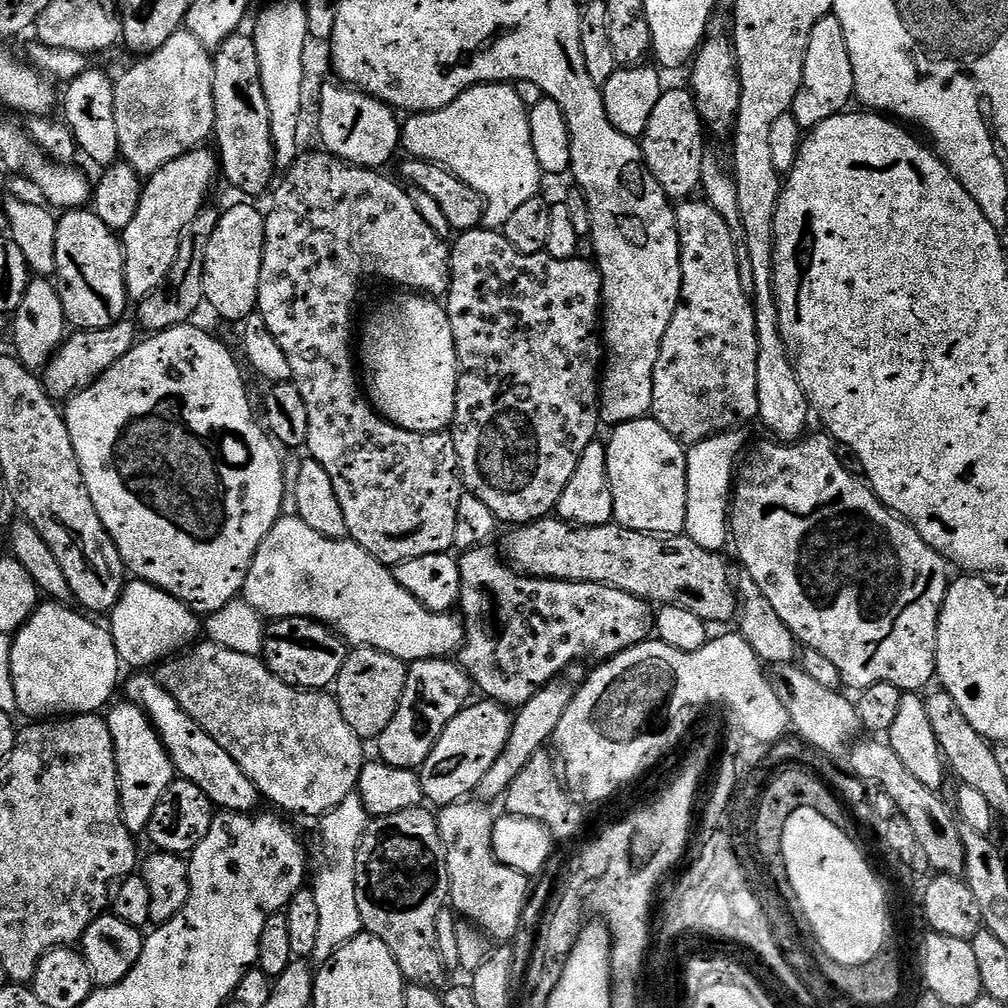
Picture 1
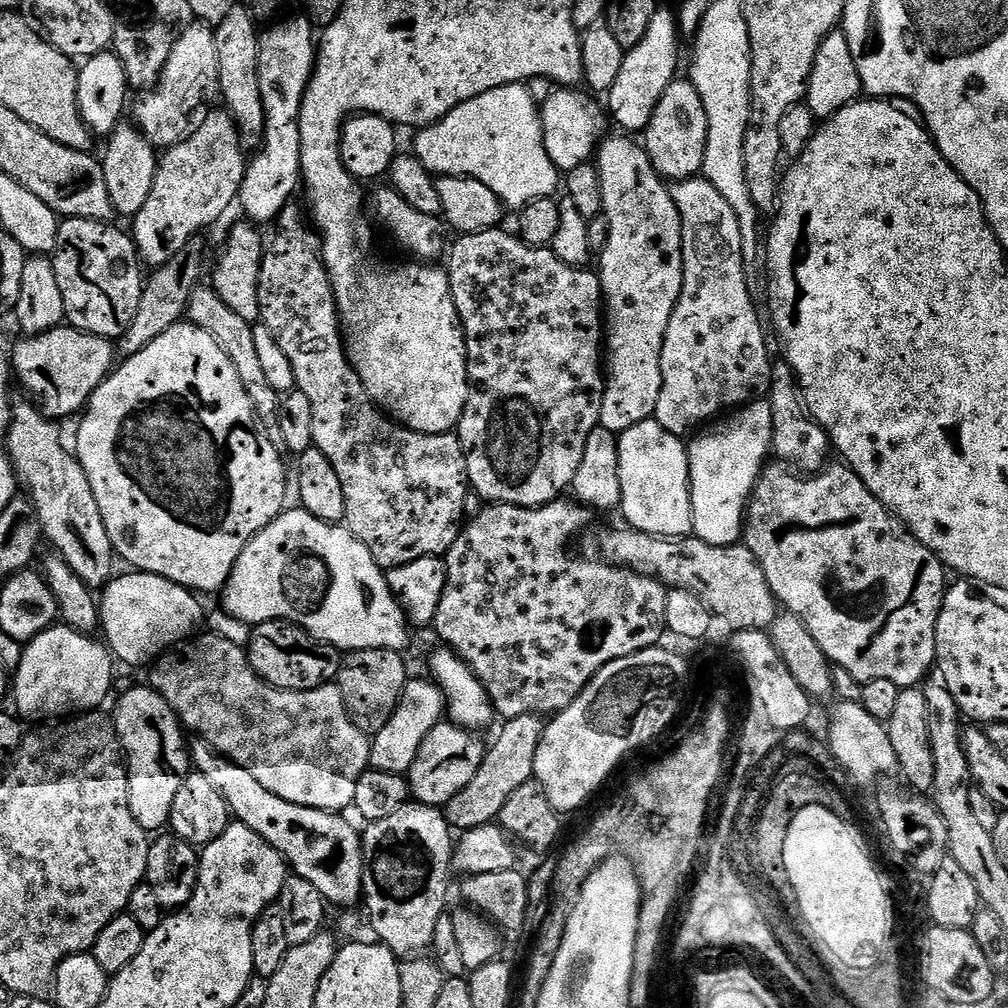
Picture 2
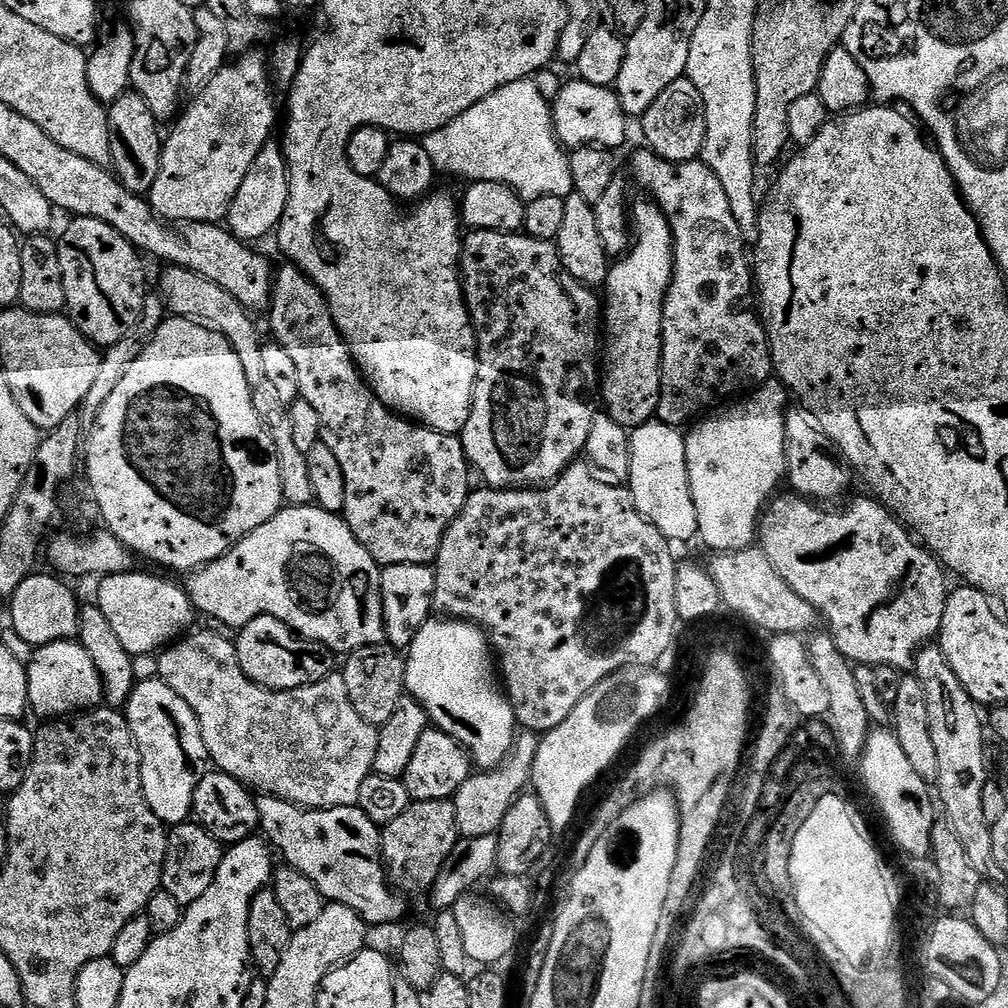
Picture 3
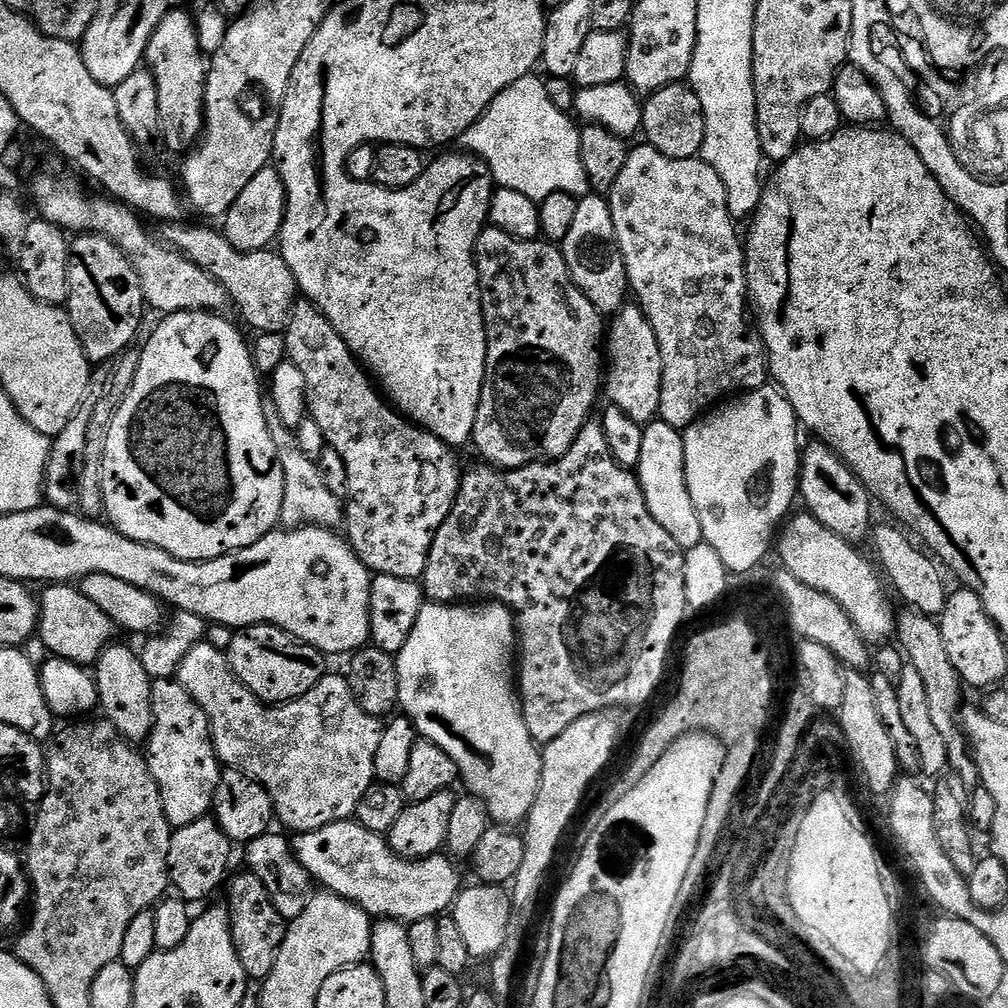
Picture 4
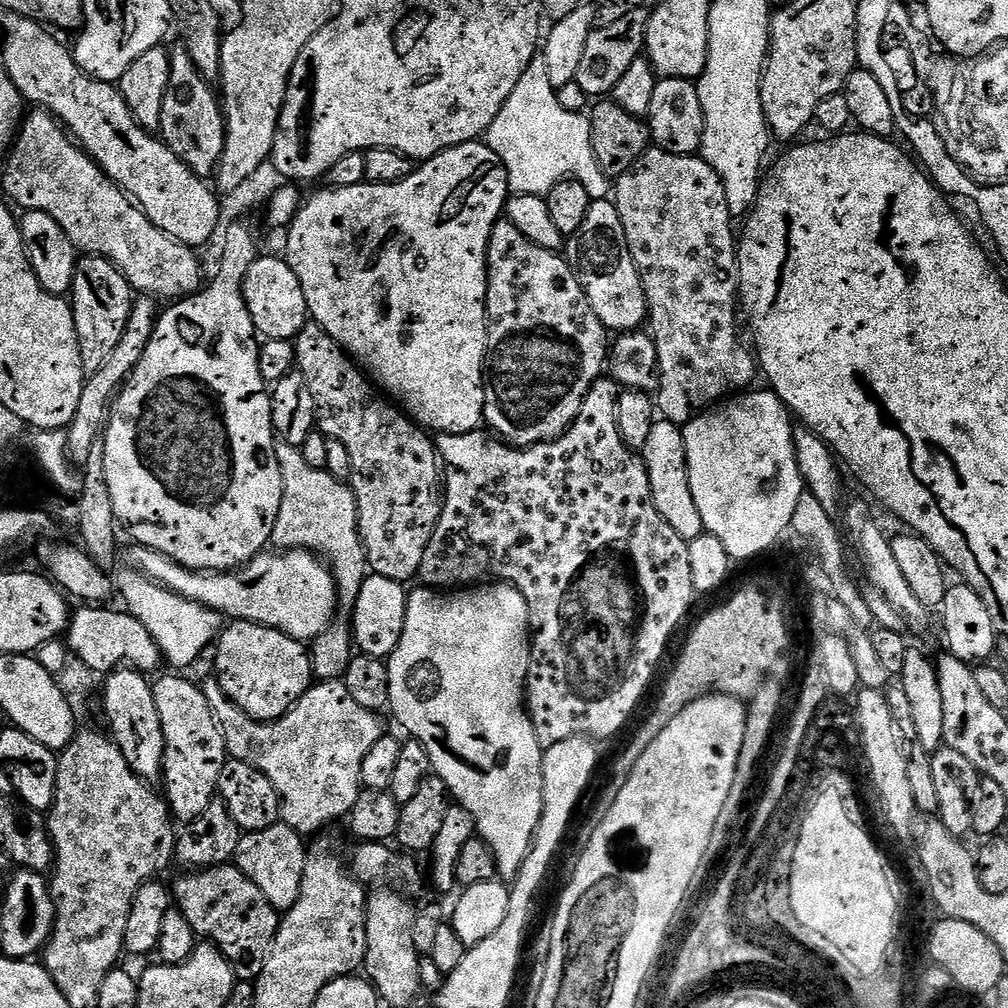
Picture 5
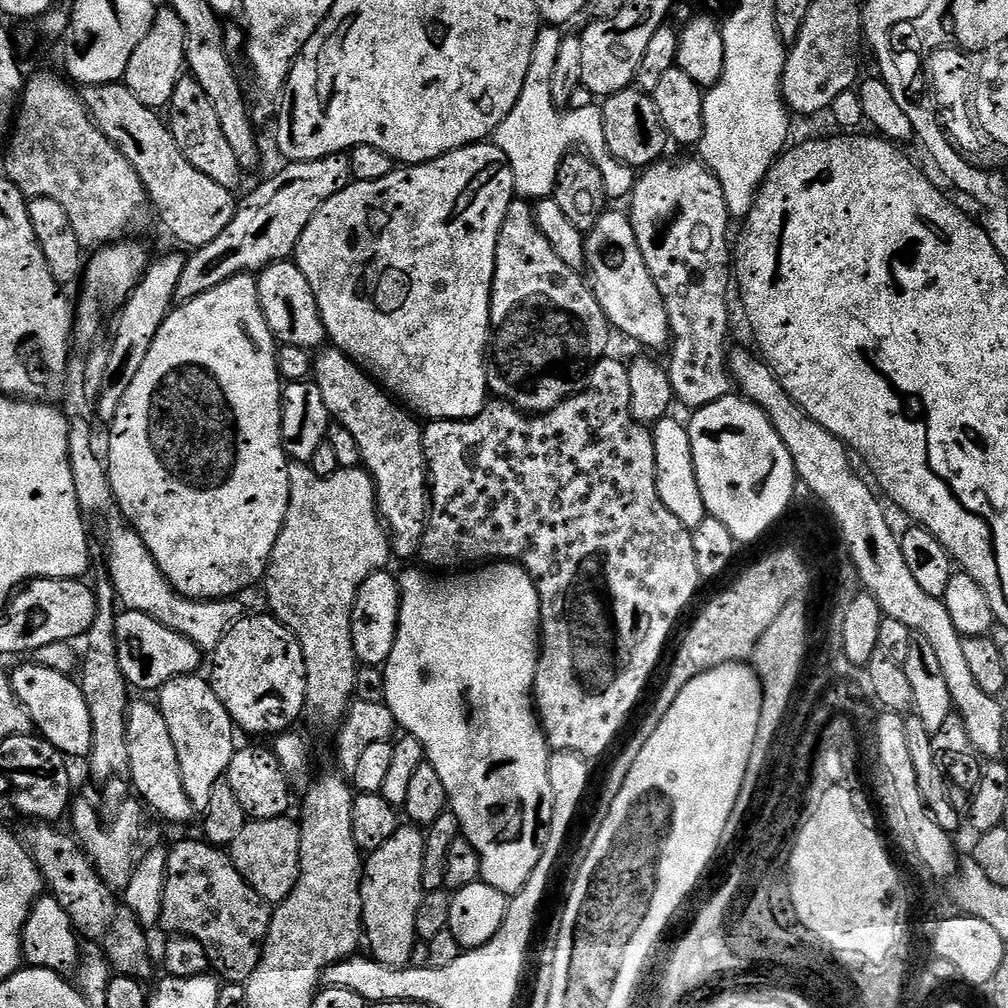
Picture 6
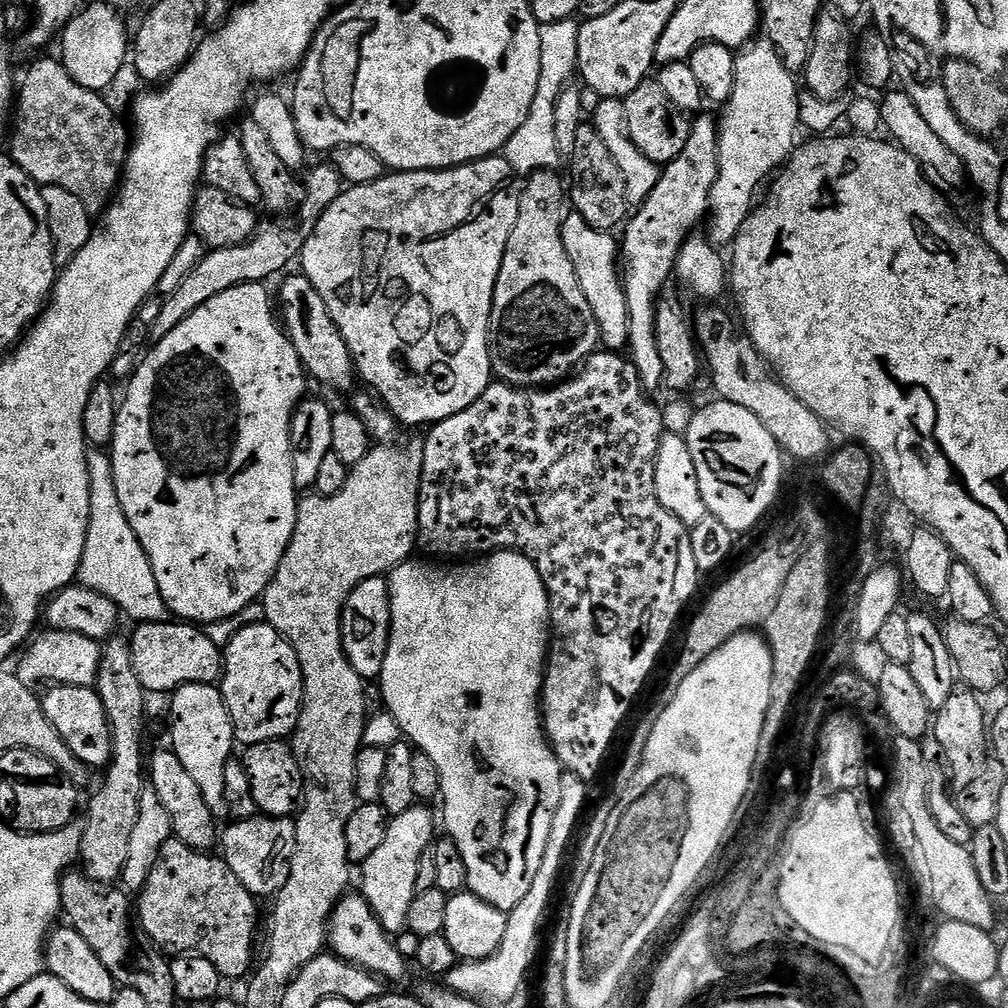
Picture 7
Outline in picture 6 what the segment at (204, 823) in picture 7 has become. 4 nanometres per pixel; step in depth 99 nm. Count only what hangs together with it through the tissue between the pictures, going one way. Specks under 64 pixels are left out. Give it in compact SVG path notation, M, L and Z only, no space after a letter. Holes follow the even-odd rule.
M133 699L128 706L126 722L126 743L129 746L130 766L127 775L136 787L135 795L157 817L169 820L172 824L184 824L197 815L194 806L182 784L182 770L178 766L178 750L174 750L174 738L170 738L170 726L162 718L159 707L151 699Z

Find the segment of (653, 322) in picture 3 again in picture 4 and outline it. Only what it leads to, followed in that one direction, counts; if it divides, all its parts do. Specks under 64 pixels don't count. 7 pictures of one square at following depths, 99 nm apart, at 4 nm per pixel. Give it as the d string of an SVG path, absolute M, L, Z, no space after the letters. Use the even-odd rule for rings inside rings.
M625 306L611 317L606 332L606 375L602 388L611 407L622 410L622 414L641 426L651 424L660 415L662 354L654 326L639 306Z

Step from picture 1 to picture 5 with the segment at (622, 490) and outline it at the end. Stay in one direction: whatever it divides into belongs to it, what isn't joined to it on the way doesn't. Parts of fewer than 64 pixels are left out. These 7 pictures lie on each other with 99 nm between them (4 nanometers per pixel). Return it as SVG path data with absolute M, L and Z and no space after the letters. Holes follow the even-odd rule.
M663 418L657 419L650 430L650 438L646 438L642 455L650 474L650 490L654 494L654 506L658 506L658 514L662 514L662 518L666 518L670 526L674 526L674 534L678 534L683 540L690 541L705 535L702 514L698 514L698 506L694 506L694 494L690 490L681 425Z

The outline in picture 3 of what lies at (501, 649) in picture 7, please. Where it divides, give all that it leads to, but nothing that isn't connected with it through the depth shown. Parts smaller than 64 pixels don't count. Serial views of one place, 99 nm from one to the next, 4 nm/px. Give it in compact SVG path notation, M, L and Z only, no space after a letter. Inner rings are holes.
M430 618L422 626L422 630L418 630L418 634L414 638L414 642L406 649L406 682L404 683L407 695L413 700L417 700L426 710L429 721L435 727L440 728L446 734L450 734L450 738L454 738L467 750L472 758L472 763L477 769L487 770L497 768L508 757L508 753L512 751L512 743L516 741L518 735L518 725L516 715L509 702L505 689L502 687L501 681L498 679L497 669L494 667L494 653L490 647L490 641L483 628L467 621L454 620L451 618Z

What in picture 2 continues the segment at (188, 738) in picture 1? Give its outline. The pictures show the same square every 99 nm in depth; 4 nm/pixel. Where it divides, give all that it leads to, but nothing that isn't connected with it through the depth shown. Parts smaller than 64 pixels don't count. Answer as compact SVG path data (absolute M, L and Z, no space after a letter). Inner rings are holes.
M199 738L191 741L190 764L217 787L222 798L226 798L229 813L239 823L250 826L254 834L266 838L266 842L282 854L289 869L313 884L329 905L356 906L361 903L364 894L364 841L361 829L356 829L347 820L347 815L298 806L286 802L286 798L278 798L278 794L270 794L270 790L261 786L247 770L242 770L242 766L219 756Z

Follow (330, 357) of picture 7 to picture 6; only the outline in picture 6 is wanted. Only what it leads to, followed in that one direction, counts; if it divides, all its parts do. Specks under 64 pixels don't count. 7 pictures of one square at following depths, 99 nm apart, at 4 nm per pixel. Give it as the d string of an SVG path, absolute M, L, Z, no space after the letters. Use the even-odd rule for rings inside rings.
M287 259L271 264L256 276L256 285L258 302L262 306L266 326L270 326L274 339L281 345L307 350L320 350L325 347L328 331L320 317L318 302L310 290L310 282L306 282L306 274L302 274L295 262Z

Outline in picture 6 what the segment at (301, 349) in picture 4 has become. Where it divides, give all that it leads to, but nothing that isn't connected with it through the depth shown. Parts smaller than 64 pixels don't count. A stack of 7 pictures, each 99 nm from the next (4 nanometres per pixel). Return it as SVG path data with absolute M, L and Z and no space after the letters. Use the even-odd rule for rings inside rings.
M335 346L325 347L315 357L314 382L318 390L322 390L322 402L326 402L329 417L350 430L354 442L358 442L361 465L372 476L376 487L376 510L390 537L393 557L397 561L415 557L420 550L430 511L430 481L428 466L424 462L424 433L417 417L405 411L360 365Z

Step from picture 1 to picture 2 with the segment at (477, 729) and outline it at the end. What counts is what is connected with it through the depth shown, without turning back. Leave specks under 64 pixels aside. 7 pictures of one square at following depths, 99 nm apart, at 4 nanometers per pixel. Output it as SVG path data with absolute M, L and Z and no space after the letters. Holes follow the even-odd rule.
M442 722L426 734L418 749L418 758L414 758L414 766L406 773L408 791L411 799L418 804L446 806L474 779L478 774L478 766L482 766L482 758L486 744L479 740L475 731L459 728L457 724Z

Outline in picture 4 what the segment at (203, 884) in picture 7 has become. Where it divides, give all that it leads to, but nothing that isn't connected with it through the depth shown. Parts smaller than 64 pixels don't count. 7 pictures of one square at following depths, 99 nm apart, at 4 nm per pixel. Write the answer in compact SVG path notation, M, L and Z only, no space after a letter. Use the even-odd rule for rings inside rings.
M241 871L241 876L233 875L228 888L228 901L226 907L228 917L232 920L232 937L236 953L239 954L249 981L262 982L274 970L274 958L276 951L282 946L282 942L288 933L289 921L278 914L278 906L270 898L270 890L262 886L262 878L258 878L253 872Z

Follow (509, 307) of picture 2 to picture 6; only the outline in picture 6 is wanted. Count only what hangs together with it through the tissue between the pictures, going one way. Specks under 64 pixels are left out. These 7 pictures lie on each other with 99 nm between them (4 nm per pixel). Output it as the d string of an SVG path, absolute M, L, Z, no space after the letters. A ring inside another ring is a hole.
M513 199L510 210L506 210L506 218L502 222L502 230L498 234L498 250L494 255L496 264L490 269L494 274L492 305L490 306L490 339L486 349L488 355L486 360L488 391L497 401L512 404L520 412L529 414L549 412L554 410L554 406L558 406L564 400L569 400L574 393L580 391L584 387L593 366L598 361L605 359L607 352L604 351L608 348L608 332L610 333L608 319L602 306L598 306L596 296L586 283L585 277L577 269L566 266L566 262L562 262L562 258L558 258L558 254L554 254L554 246L550 246L550 242L546 242L546 236L542 234L542 230L538 230L533 205L527 199Z

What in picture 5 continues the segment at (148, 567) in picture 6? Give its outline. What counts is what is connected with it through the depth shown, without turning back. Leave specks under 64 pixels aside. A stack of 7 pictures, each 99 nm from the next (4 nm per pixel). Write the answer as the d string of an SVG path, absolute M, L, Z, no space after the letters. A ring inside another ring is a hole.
M127 570L119 577L115 577L114 584L118 589L118 596L128 600L127 611L134 618L138 618L147 632L154 638L159 646L161 657L176 670L192 665L208 647L216 642L224 628L224 618L213 608L202 606L201 603L184 599L174 594L168 588L156 584L148 576L135 570Z

